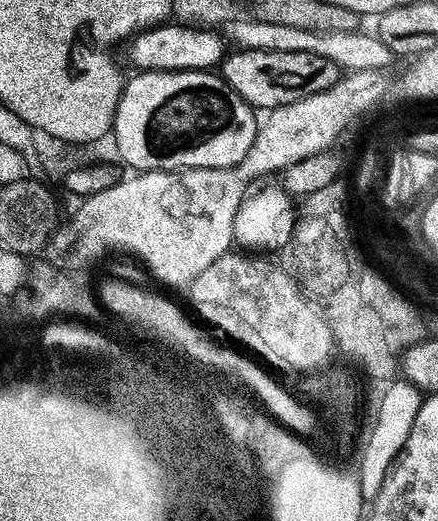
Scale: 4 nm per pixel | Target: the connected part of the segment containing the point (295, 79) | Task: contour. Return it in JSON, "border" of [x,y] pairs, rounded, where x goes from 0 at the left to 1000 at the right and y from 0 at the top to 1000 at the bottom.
{"border":[[[541,94],[525,100],[507,115],[500,138],[507,152],[587,213],[616,213],[646,200],[674,198],[696,184],[753,169],[783,146],[776,127],[756,113],[737,113],[737,106],[719,106],[710,98],[598,94]]]}

